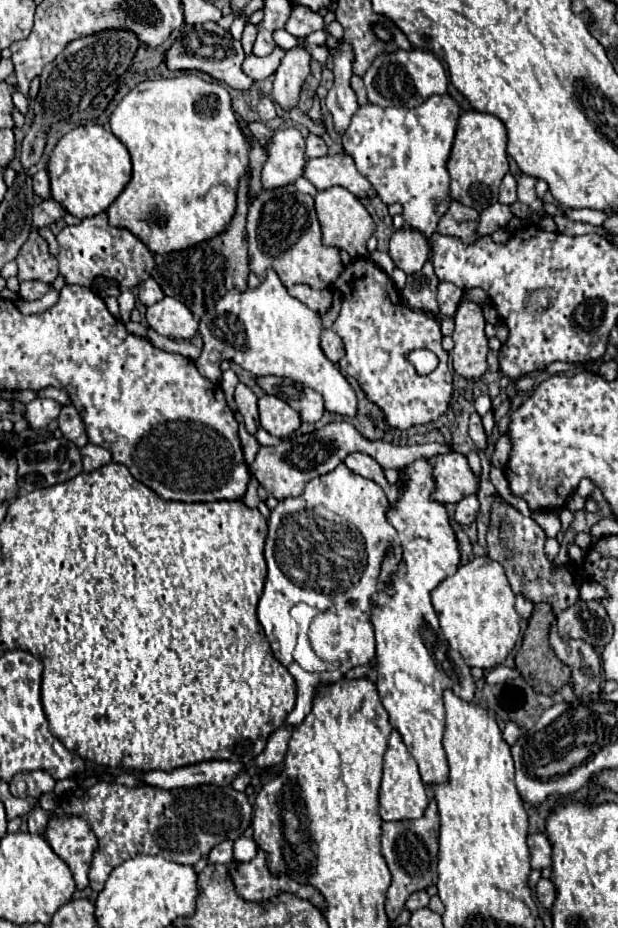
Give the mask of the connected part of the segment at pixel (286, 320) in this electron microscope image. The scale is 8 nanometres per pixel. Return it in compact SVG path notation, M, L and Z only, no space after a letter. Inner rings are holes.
M268 269L266 279L256 289L250 289L250 287L246 291L230 289L224 297L220 297L216 301L214 309L204 313L204 317L200 319L200 335L202 335L204 347L202 347L200 357L196 359L196 365L198 365L198 371L204 377L208 377L210 381L220 381L222 379L222 371L220 371L222 361L234 361L236 365L254 373L256 377L276 375L276 377L296 379L302 385L318 391L324 397L324 403L326 403L328 411L340 413L340 415L356 415L356 393L348 385L344 375L322 353L320 331L322 331L320 315L316 311L308 309L298 299L290 297L286 287L280 283L278 275L272 269Z

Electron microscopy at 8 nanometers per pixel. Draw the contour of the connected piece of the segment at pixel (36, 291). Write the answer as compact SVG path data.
M24 281L24 283L20 283L18 295L24 301L36 301L36 299L44 297L48 291L50 291L50 285L42 283L42 281Z

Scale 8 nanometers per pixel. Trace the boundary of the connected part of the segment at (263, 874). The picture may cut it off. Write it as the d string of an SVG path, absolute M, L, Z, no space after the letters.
M258 851L258 855L248 863L238 863L238 871L232 875L236 891L246 901L266 903L272 895L278 891L290 891L316 907L324 907L324 901L320 893L310 889L310 885L298 885L296 881L290 881L288 877L274 877L266 867L266 855Z

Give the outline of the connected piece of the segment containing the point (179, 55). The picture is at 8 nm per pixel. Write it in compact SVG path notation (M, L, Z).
M198 23L198 25L184 25L180 31L180 37L170 45L166 51L166 65L170 71L186 71L186 69L196 69L202 73L208 73L216 81L222 81L224 85L238 89L238 91L248 91L254 87L254 79L244 73L242 63L246 59L246 53L242 49L242 43L236 41L230 31L218 27L216 23Z

